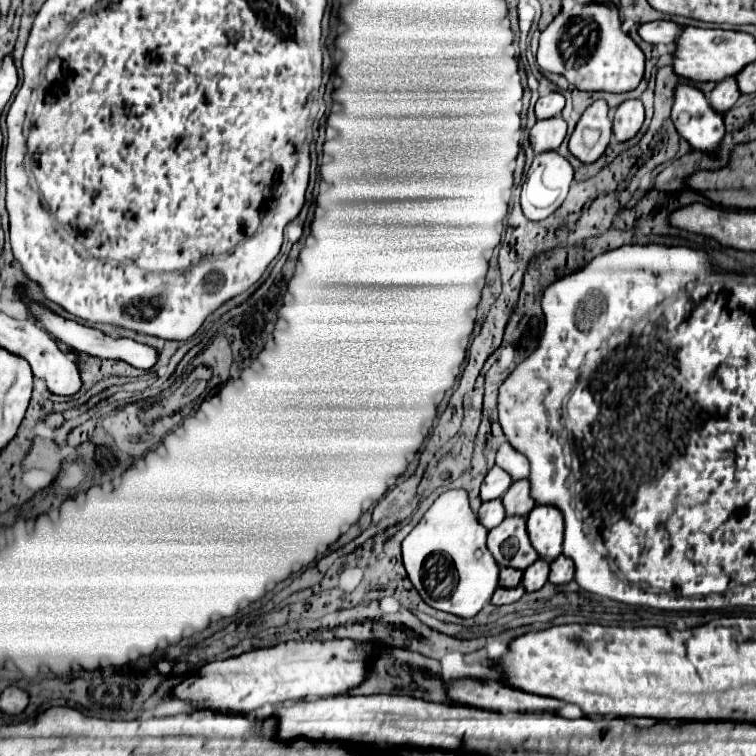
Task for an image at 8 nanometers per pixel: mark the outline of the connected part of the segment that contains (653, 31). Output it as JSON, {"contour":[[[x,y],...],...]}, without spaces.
{"contour":[[[651,21],[639,27],[641,39],[651,45],[673,45],[675,47],[681,31],[683,31],[683,25],[675,21]]]}

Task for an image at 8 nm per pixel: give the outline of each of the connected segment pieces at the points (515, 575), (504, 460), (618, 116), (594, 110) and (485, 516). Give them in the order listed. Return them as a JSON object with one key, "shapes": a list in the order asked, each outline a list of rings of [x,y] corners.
{"shapes":[[[[501,567],[501,577],[499,577],[499,585],[501,587],[517,587],[521,583],[523,571],[517,569],[509,569],[509,567]]],[[[505,441],[497,451],[497,465],[505,469],[513,479],[525,479],[529,477],[529,461],[521,457],[519,451],[513,451],[511,443]]],[[[629,99],[623,101],[617,111],[615,111],[615,119],[613,119],[613,133],[617,141],[627,141],[631,139],[643,125],[645,119],[645,109],[641,99]]],[[[603,99],[591,103],[589,109],[577,121],[573,135],[569,137],[569,151],[583,163],[597,161],[611,139],[611,119],[607,115],[609,107]]],[[[493,499],[489,503],[483,503],[479,513],[477,513],[479,521],[487,527],[487,529],[493,529],[497,527],[503,519],[505,519],[505,509],[503,509],[503,503],[501,499]]]]}

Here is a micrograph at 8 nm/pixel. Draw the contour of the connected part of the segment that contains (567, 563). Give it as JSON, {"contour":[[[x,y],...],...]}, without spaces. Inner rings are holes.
{"contour":[[[559,555],[553,563],[551,563],[551,573],[549,573],[549,581],[555,583],[555,585],[561,585],[561,583],[569,583],[573,579],[573,573],[575,573],[575,567],[573,567],[573,561],[565,555]]]}

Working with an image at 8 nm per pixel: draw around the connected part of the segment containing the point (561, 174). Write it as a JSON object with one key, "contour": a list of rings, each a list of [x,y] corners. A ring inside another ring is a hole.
{"contour":[[[543,151],[539,155],[535,155],[525,181],[523,181],[523,191],[521,191],[521,207],[527,219],[531,221],[541,221],[547,219],[567,197],[569,185],[573,181],[573,167],[569,165],[569,161],[559,155],[557,151]]]}

